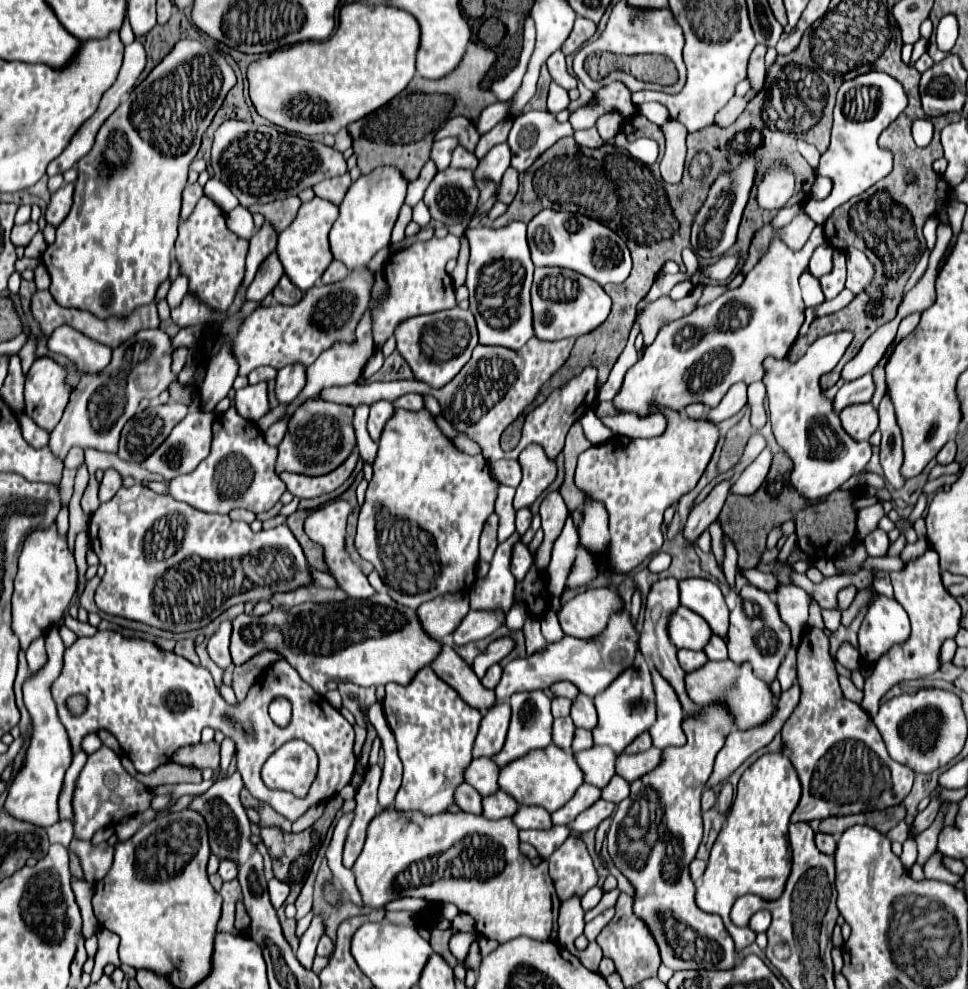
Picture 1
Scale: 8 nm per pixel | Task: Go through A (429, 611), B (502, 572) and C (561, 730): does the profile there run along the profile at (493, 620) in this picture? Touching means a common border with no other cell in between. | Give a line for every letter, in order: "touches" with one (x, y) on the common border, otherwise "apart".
A: touches (460, 623)
B: touches (489, 609)
C: apart

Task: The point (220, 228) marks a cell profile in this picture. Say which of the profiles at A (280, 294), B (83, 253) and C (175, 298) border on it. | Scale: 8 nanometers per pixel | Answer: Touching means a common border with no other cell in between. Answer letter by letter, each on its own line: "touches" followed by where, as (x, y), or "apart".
A: apart
B: touches (176, 238)
C: touches (187, 281)

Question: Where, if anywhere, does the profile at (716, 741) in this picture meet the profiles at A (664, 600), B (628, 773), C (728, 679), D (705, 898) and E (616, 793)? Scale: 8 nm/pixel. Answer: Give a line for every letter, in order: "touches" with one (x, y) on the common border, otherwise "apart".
A: touches (696, 716)
B: touches (652, 770)
C: touches (724, 709)
D: touches (719, 916)
E: touches (628, 796)

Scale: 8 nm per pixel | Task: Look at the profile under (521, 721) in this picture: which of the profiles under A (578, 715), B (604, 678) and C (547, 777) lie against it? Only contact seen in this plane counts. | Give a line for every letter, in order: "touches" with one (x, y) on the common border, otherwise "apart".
A: apart
B: touches (527, 691)
C: touches (527, 755)

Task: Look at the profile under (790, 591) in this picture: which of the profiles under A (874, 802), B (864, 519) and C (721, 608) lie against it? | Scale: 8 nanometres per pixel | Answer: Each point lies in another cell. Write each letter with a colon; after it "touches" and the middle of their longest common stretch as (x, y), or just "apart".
A: touches (799, 640)
B: apart
C: apart

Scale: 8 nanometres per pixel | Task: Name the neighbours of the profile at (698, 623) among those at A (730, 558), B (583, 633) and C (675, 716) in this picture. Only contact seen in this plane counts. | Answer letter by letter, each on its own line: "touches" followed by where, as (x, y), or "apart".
A: apart
B: apart
C: apart

